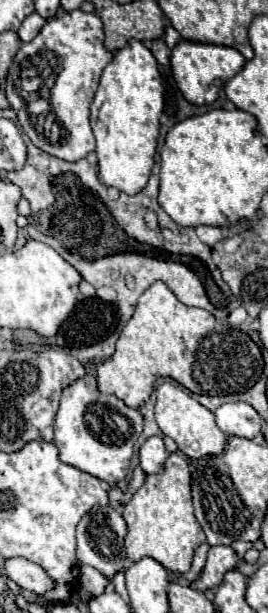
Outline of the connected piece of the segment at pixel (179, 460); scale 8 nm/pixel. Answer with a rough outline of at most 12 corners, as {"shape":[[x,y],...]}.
{"shape":[[182,453],[146,477],[122,515],[132,561],[188,573],[206,535]]}

